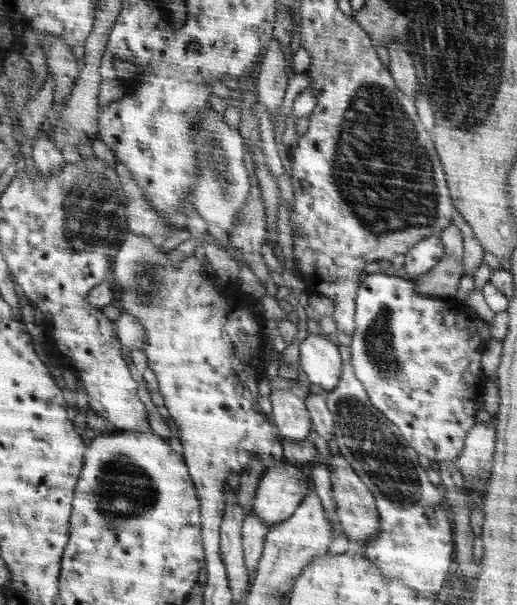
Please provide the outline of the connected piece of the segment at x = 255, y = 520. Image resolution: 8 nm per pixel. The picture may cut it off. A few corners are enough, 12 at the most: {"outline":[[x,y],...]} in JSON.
{"outline":[[256,513],[241,529],[244,566],[256,572],[269,528]]}

